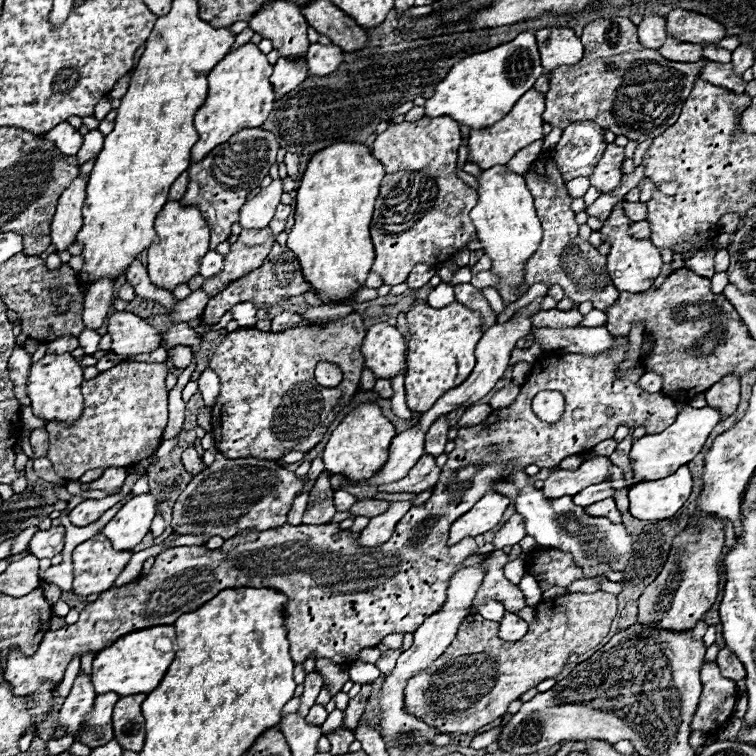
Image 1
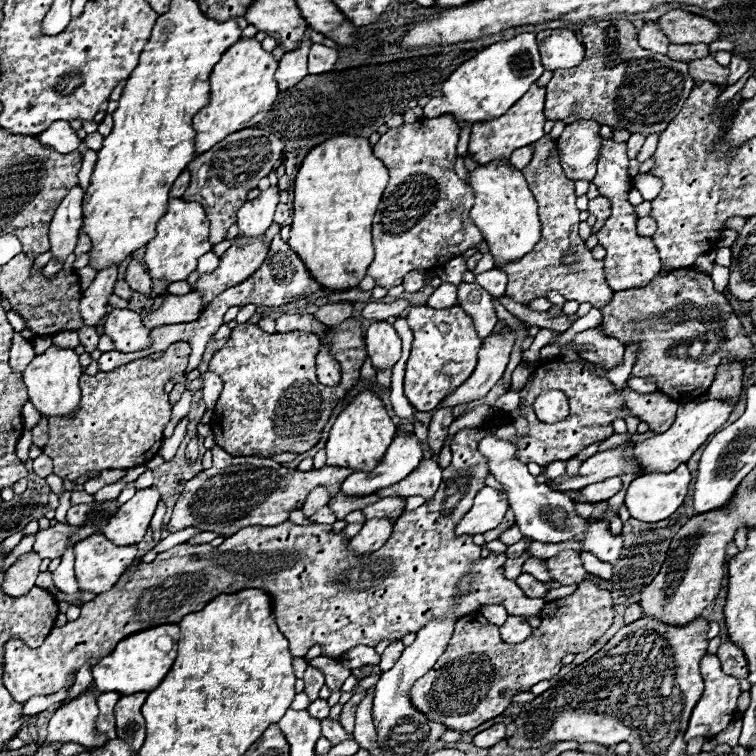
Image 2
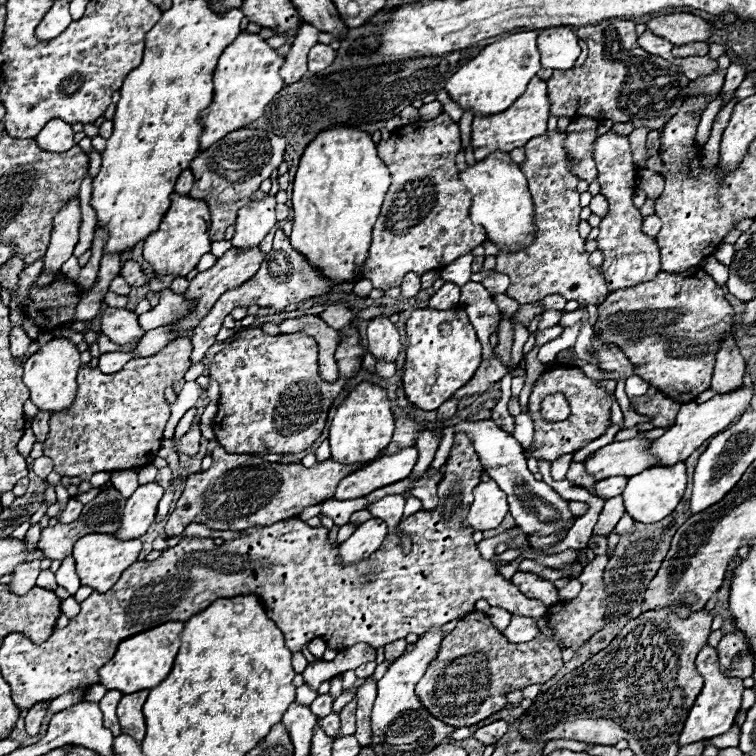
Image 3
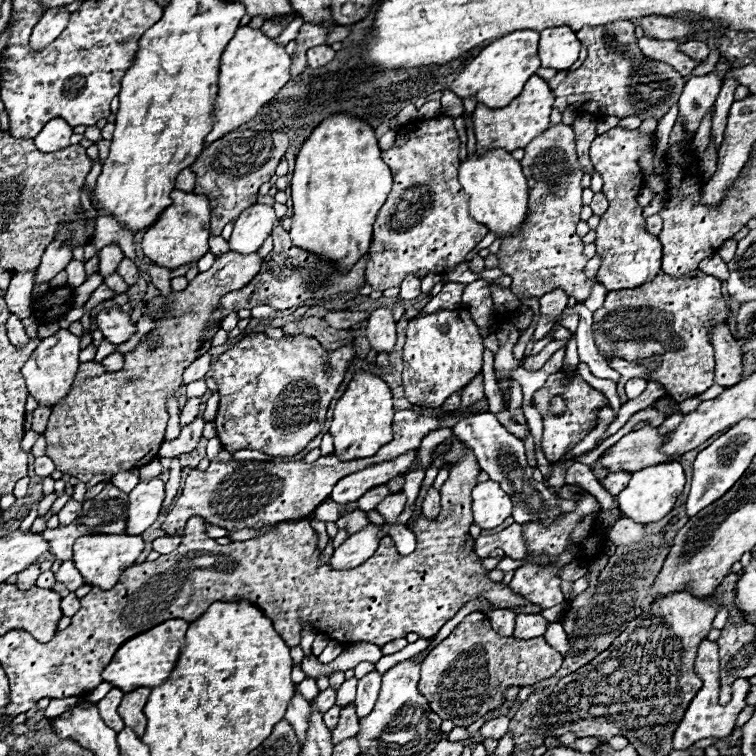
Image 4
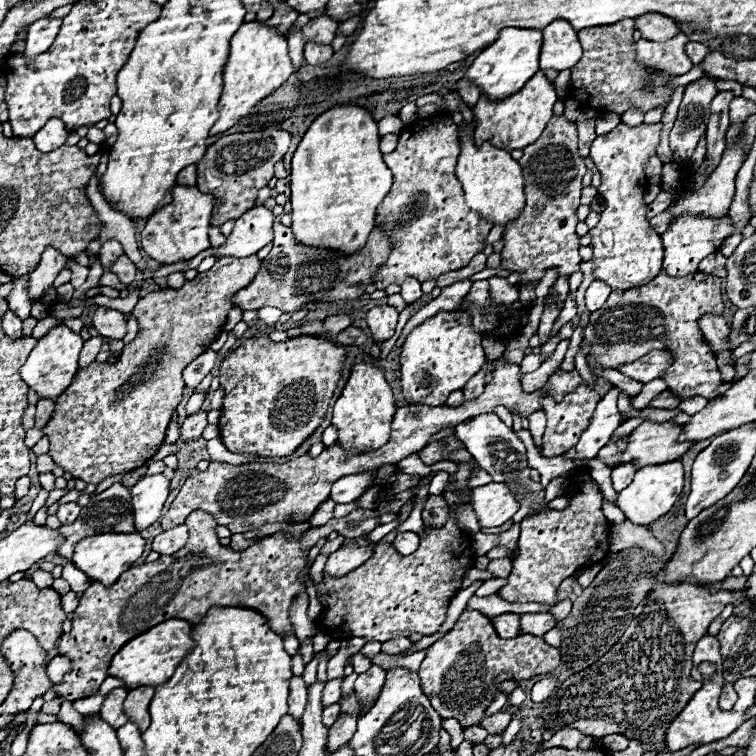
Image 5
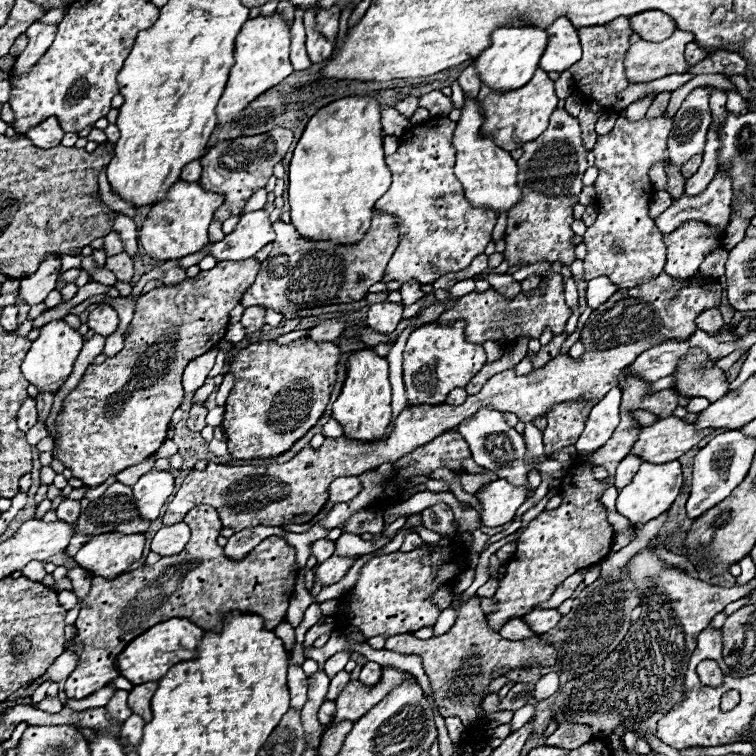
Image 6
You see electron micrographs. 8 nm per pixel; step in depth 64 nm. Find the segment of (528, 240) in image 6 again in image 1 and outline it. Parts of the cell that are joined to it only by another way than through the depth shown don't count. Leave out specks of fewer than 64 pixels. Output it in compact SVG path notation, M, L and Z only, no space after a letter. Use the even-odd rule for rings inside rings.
M542 152L538 160L530 166L530 170L524 174L526 184L534 196L534 204L538 210L538 218L544 228L544 236L540 242L540 248L534 252L534 256L524 264L524 284L526 288L532 284L546 284L548 288L558 284L562 286L564 294L574 300L576 304L590 300L596 310L606 310L616 302L618 290L612 286L612 280L606 272L606 256L598 254L594 246L590 246L586 240L578 236L578 224L576 214L572 212L570 204L572 198L566 188L566 180L562 178L556 162L548 152Z

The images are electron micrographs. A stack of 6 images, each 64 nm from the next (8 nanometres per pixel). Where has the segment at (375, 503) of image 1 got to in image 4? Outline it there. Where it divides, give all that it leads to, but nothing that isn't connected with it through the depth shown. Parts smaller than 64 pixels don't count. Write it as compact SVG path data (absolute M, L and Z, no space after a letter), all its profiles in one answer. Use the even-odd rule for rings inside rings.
M396 492L396 494L388 494L378 506L376 512L380 512L384 516L385 522L392 524L392 517L398 517L406 505L406 496L404 492ZM394 526L390 530L390 536L398 548L398 552L402 554L412 554L416 550L416 536L406 528L406 526Z

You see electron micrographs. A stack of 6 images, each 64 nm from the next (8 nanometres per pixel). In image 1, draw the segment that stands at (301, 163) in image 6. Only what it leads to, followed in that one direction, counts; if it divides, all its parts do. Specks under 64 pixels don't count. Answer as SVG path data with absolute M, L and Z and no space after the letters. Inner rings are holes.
M334 142L324 150L318 150L306 170L302 174L300 186L296 190L296 214L294 226L288 234L288 248L300 258L304 278L312 282L312 288L322 296L334 302L342 302L350 298L350 294L368 278L370 266L374 262L374 246L370 238L370 220L374 212L374 202L380 192L380 184L384 180L384 166L370 154L366 144L362 142Z

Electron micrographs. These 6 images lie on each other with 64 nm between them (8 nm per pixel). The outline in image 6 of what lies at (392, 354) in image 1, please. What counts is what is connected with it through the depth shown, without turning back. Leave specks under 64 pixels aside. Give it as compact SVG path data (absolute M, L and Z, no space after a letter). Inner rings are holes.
M382 300L382 302L370 306L366 324L370 328L374 328L376 332L380 332L380 334L388 334L388 332L396 330L396 326L398 326L398 322L402 318L402 310L404 310L402 304Z

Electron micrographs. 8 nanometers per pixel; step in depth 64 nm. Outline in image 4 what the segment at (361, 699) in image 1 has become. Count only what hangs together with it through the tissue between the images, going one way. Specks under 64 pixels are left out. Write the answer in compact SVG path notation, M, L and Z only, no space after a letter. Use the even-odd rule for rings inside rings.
M348 704L340 712L338 726L332 730L332 744L340 744L346 738L352 738L358 734L358 716L354 704Z

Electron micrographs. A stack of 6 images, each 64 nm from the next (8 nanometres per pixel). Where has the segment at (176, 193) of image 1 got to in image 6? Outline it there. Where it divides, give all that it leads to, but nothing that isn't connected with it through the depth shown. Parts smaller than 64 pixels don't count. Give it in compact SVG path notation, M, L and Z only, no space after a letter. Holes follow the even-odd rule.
M194 160L194 162L190 162L190 164L186 164L186 166L184 166L180 180L186 180L186 182L196 182L196 180L200 178L200 174L202 174L200 160Z

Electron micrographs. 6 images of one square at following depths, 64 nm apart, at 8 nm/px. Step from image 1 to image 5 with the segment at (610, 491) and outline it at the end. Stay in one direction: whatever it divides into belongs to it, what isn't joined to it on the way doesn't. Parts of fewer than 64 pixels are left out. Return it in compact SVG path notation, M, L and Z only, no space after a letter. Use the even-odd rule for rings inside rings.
M624 462L624 464L616 466L616 468L612 470L612 484L614 484L614 490L616 490L616 492L624 490L624 486L628 486L628 482L632 482L634 474L636 474L636 466L634 466L632 462Z

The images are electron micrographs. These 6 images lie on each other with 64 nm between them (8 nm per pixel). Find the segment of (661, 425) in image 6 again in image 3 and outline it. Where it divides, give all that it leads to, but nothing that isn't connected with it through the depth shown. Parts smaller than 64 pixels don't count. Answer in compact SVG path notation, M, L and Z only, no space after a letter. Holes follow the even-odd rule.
M638 432L638 436L612 442L604 448L600 448L588 462L586 470L596 478L610 478L612 474L638 474L640 470L646 470L648 466L656 466L658 458L650 454L648 446L652 440L646 438L646 432Z

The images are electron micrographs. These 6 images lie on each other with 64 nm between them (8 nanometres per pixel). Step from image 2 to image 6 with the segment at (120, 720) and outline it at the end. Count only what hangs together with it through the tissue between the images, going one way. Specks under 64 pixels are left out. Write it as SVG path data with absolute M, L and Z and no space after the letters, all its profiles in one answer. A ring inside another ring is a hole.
M146 682L146 684L138 684L130 690L130 696L128 696L128 706L132 708L134 714L140 714L144 718L144 722L150 722L152 720L152 708L150 708L150 702L152 702L152 696L158 688L158 682Z

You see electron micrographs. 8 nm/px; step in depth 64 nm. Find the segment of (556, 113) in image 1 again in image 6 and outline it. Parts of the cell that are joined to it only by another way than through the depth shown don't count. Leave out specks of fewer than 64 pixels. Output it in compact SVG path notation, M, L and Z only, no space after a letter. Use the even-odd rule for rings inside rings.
M620 16L604 26L586 26L578 30L580 34L580 42L584 48L584 56L580 58L580 62L576 62L570 72L572 78L576 82L576 92L588 100L596 100L606 108L612 108L616 104L618 92L622 92L624 88L628 88L628 80L624 78L624 50L628 50L630 46L630 22L628 18Z

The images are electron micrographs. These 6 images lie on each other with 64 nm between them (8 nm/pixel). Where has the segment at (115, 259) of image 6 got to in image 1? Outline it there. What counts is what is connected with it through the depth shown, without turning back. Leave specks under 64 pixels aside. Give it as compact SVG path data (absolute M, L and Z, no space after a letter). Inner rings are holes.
M134 260L134 262L128 266L128 270L126 270L126 280L128 280L128 284L132 284L134 292L136 292L138 296L142 296L142 298L156 300L156 302L160 302L160 304L166 306L166 308L172 308L174 302L176 302L176 298L172 296L172 292L152 286L152 282L150 282L150 278L148 278L148 272L146 272L146 266L144 266L140 260Z

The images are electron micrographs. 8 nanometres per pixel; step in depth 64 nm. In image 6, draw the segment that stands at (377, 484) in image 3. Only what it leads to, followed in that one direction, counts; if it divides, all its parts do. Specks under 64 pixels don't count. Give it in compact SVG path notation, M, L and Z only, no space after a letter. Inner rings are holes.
M356 476L336 478L328 488L328 500L334 504L350 502L360 492L360 480Z

